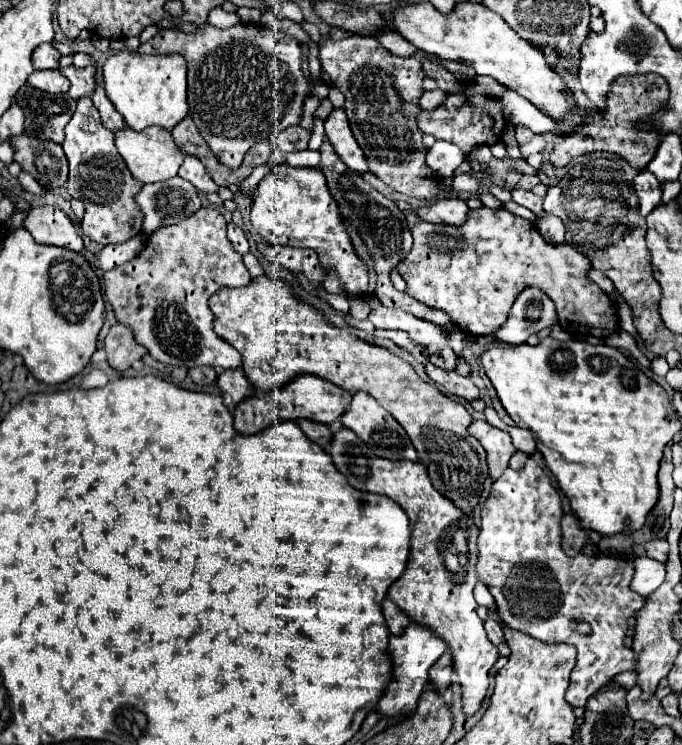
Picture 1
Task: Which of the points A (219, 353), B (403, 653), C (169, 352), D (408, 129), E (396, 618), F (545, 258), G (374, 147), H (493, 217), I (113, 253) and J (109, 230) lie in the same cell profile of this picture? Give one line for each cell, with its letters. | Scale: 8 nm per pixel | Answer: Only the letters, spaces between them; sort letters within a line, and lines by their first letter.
A C
B
D G
E
F H
I
J

